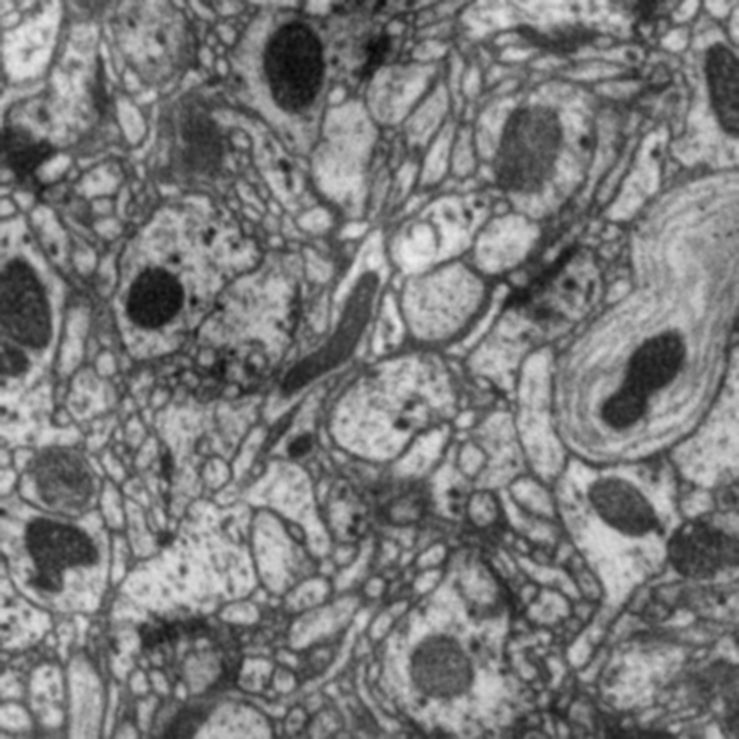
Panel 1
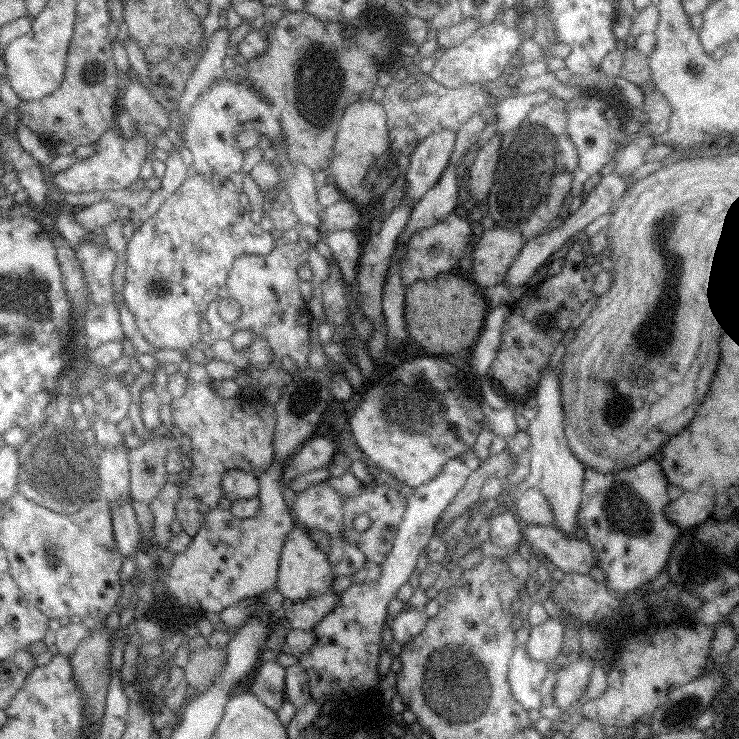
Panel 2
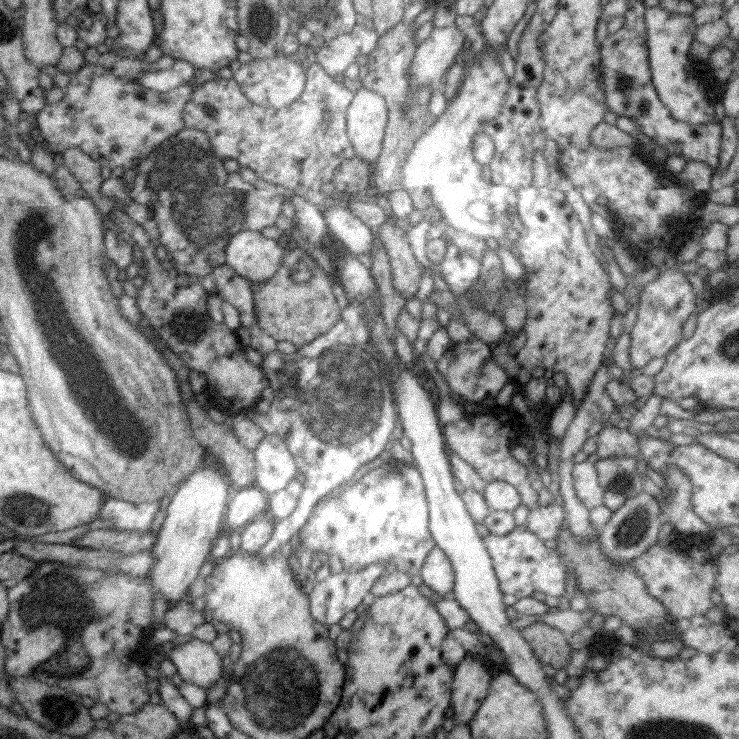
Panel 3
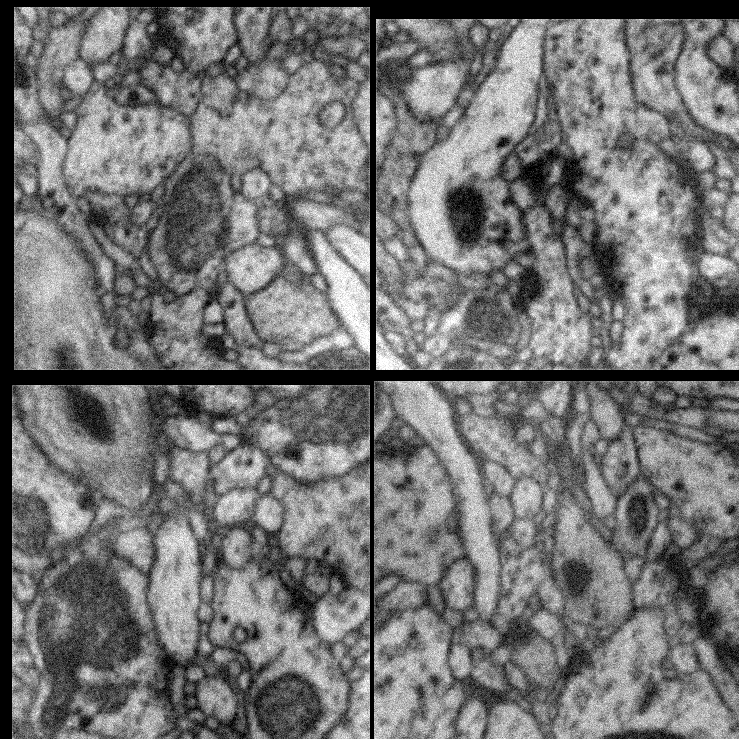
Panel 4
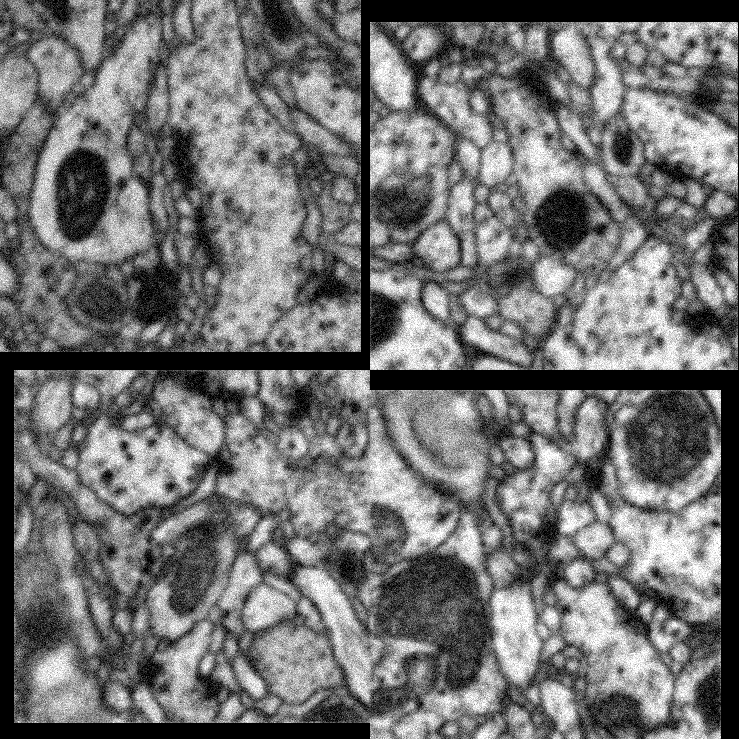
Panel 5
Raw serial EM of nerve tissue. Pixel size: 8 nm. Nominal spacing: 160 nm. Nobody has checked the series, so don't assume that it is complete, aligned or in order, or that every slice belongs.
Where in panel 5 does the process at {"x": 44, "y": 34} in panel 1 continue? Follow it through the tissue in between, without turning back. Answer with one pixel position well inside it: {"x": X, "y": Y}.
{"x": 320, "y": 94}

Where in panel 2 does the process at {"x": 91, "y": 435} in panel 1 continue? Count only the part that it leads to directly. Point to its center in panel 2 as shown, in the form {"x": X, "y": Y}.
{"x": 110, "y": 402}

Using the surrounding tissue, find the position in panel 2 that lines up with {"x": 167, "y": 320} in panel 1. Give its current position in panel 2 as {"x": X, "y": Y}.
{"x": 171, "y": 301}

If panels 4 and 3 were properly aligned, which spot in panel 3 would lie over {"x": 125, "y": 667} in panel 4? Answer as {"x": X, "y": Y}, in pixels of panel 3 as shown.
{"x": 99, "y": 635}

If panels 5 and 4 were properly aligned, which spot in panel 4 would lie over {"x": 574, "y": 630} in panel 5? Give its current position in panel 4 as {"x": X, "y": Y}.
{"x": 235, "y": 630}

